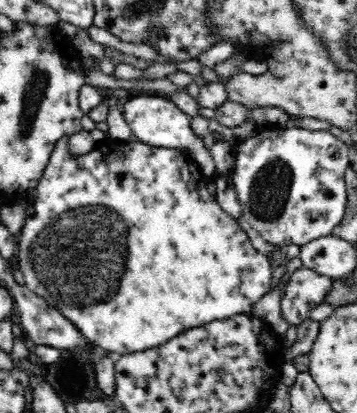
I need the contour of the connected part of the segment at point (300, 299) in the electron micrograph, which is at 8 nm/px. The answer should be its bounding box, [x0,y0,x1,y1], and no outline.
[281,266,333,326]

